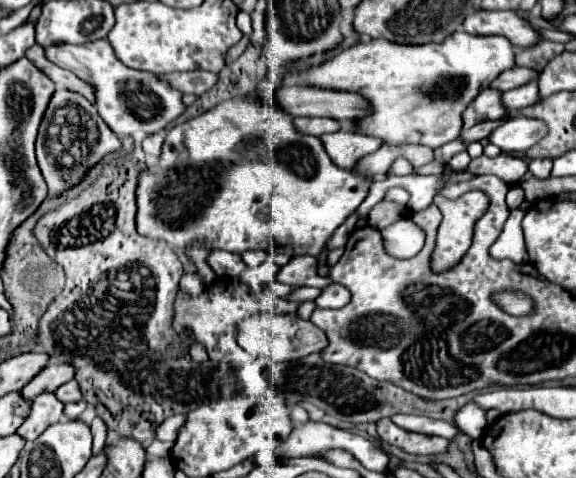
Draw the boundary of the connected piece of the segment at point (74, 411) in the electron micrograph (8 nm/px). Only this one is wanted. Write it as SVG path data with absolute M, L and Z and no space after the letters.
M86 401L66 403L66 405L64 405L64 417L66 417L66 419L78 419L84 409L86 409Z

